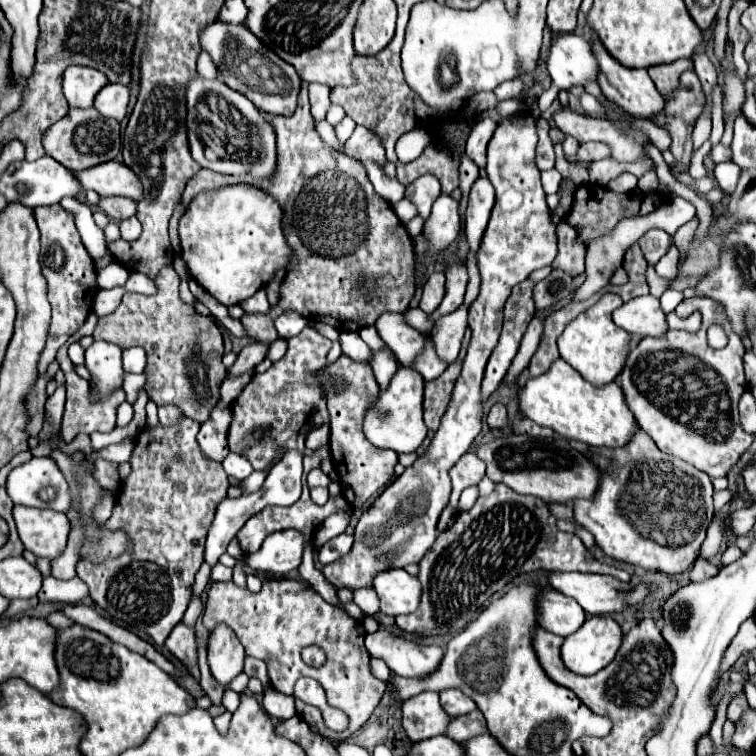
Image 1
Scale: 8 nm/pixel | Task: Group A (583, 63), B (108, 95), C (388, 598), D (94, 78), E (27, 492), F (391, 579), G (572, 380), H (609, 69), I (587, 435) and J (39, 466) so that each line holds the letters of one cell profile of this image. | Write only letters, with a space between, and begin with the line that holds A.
A
B
C F
D
E J
G I
H

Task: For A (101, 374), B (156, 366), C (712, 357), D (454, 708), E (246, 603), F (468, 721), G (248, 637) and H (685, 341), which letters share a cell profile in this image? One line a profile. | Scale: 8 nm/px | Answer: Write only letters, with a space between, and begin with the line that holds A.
A
B
C H
D
E G
F

